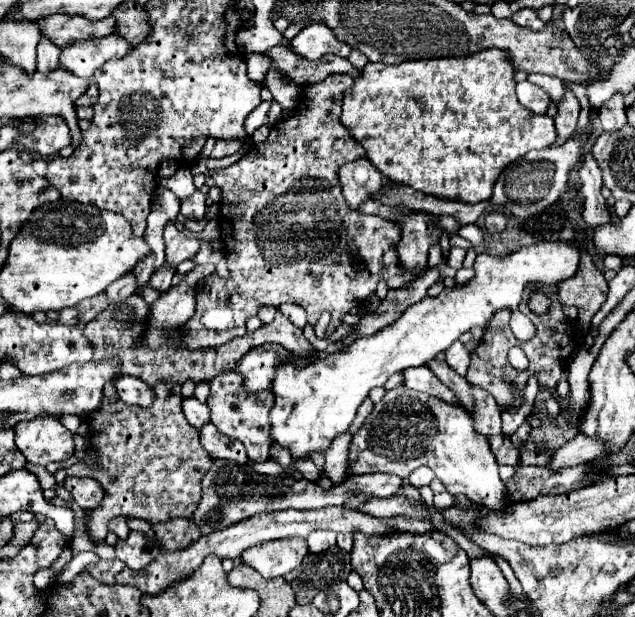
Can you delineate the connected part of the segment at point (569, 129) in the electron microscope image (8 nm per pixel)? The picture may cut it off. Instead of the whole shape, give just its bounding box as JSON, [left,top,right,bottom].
[554,90,580,144]

